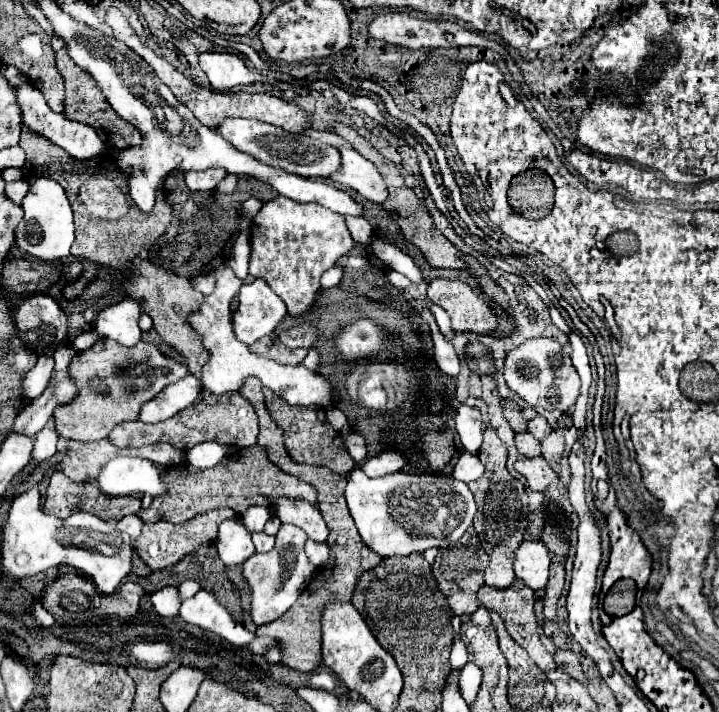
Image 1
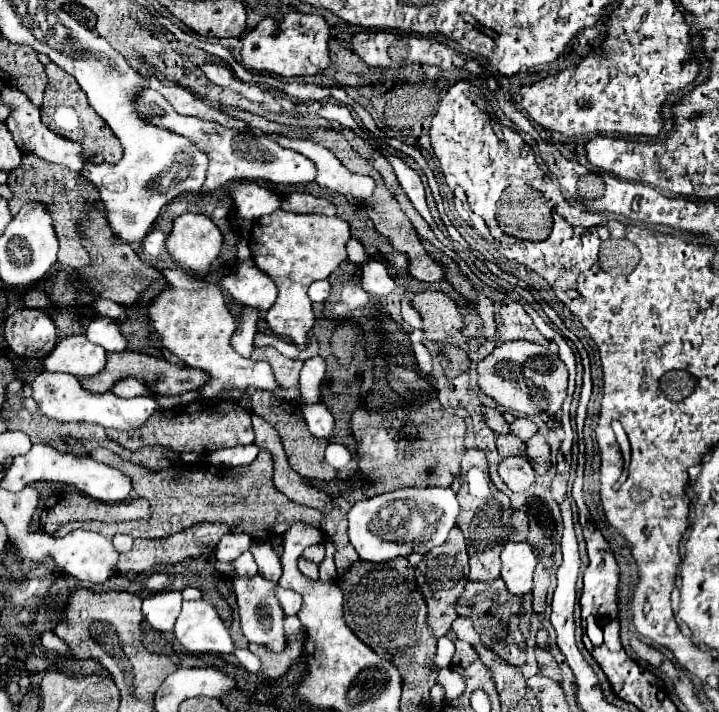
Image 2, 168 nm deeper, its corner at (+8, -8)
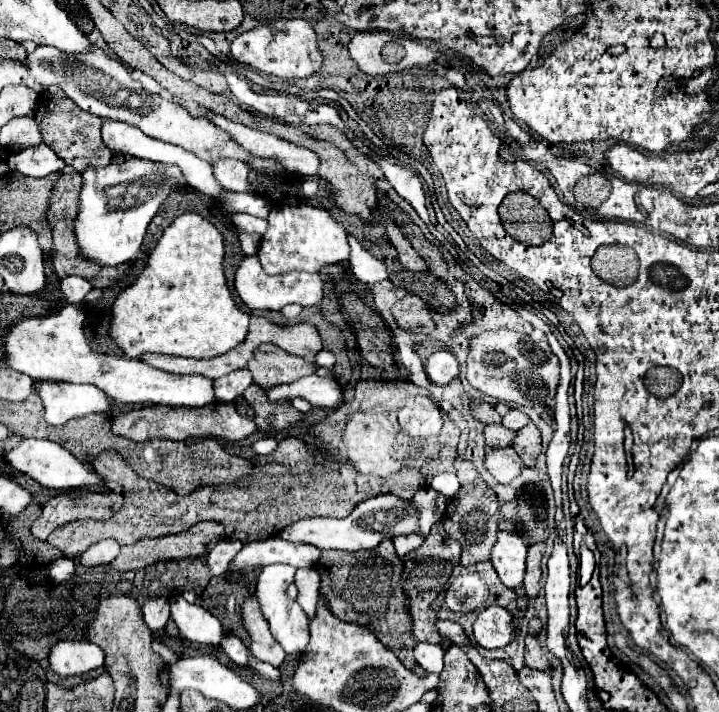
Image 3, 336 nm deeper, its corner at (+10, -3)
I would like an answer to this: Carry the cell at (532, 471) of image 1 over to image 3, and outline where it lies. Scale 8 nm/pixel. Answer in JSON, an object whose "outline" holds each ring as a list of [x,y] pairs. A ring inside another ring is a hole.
{"outline":[[[512,447],[488,449],[484,455],[484,467],[498,483],[510,483],[522,471],[522,461]]]}

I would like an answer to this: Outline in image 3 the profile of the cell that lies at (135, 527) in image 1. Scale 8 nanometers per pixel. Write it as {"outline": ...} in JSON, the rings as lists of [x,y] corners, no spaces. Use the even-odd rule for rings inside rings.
{"outline":[[[104,539],[100,543],[94,543],[90,545],[82,557],[80,557],[80,563],[84,567],[100,567],[100,565],[110,565],[112,559],[116,559],[116,555],[120,553],[122,545],[116,543],[114,539]]]}

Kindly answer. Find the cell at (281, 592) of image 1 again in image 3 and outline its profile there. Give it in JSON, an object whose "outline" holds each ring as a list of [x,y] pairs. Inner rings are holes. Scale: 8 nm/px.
{"outline":[[[250,597],[244,603],[242,617],[244,617],[244,625],[246,625],[246,629],[250,633],[250,639],[252,639],[252,643],[250,643],[252,655],[260,661],[270,663],[272,667],[280,667],[286,653],[282,651],[282,647],[272,637],[270,627],[268,627],[266,619],[260,613],[260,605],[258,605],[256,597]]]}

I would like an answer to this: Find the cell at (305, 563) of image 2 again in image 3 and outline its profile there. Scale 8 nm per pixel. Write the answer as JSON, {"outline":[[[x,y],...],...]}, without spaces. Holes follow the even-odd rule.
{"outline":[[[304,567],[296,571],[296,587],[298,587],[298,603],[308,615],[308,619],[314,619],[316,615],[316,603],[318,603],[318,589],[320,589],[320,575],[312,567]]]}

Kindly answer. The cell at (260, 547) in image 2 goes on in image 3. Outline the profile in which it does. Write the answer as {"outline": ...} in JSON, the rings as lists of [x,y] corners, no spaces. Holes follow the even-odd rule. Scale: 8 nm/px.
{"outline":[[[266,565],[260,569],[258,587],[256,587],[256,597],[260,601],[262,615],[268,621],[274,639],[282,645],[282,649],[288,655],[300,655],[308,645],[308,619],[304,611],[300,611],[300,605],[286,595],[288,585],[294,583],[294,573],[296,569],[290,565]]]}

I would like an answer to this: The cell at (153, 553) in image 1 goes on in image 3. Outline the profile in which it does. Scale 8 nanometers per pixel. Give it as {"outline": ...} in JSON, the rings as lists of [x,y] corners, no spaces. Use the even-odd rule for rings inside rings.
{"outline":[[[202,521],[202,523],[196,523],[192,529],[182,531],[178,535],[166,535],[166,537],[158,537],[158,539],[142,539],[138,543],[126,545],[126,547],[122,547],[120,555],[112,561],[110,567],[116,571],[128,571],[128,569],[144,569],[162,559],[190,559],[190,557],[194,559],[194,557],[208,555],[214,549],[214,545],[222,539],[224,539],[224,527],[220,523]]]}

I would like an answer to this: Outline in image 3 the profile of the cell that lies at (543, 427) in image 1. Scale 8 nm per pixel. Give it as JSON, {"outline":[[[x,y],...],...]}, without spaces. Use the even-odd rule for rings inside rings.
{"outline":[[[510,409],[504,415],[504,419],[502,419],[502,425],[508,427],[508,429],[512,429],[512,431],[520,431],[528,423],[530,423],[530,417],[526,417],[526,413],[522,413],[518,409]]]}

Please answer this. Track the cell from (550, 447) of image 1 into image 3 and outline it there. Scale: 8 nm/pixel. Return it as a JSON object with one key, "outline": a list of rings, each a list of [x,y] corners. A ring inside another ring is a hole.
{"outline":[[[528,423],[526,427],[522,427],[518,433],[516,433],[516,439],[514,439],[514,447],[516,447],[516,453],[520,455],[522,463],[526,467],[532,467],[542,451],[542,441],[540,441],[540,429],[534,425],[534,423]]]}

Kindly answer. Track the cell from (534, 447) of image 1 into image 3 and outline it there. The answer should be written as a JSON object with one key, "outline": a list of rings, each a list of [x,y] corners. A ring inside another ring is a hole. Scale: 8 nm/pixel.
{"outline":[[[486,425],[484,427],[484,439],[486,439],[488,447],[494,447],[494,449],[510,447],[514,437],[516,437],[516,433],[506,429],[504,425]]]}

